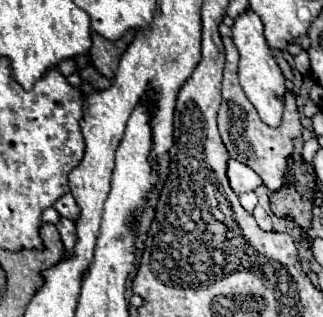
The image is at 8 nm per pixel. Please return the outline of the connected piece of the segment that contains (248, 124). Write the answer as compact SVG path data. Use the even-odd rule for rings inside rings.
M222 37L222 43L224 43L224 49L226 49L226 67L224 67L224 81L222 81L222 103L220 103L220 109L218 109L220 137L222 137L232 159L252 167L260 175L264 185L270 191L276 191L284 183L286 159L292 153L292 141L302 131L300 115L298 115L298 107L296 107L296 97L294 97L292 91L286 91L282 123L278 127L270 127L270 125L262 123L262 119L258 117L256 109L246 99L246 95L244 95L240 83L238 83L238 51L236 51L236 45L232 43L230 37Z

